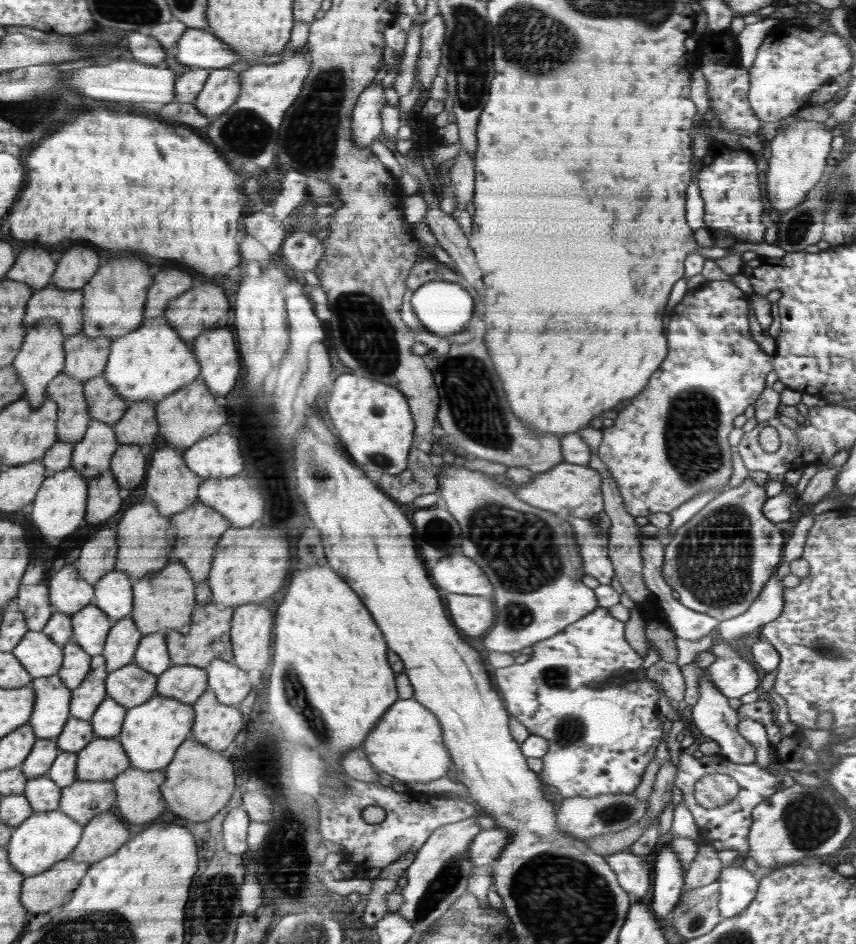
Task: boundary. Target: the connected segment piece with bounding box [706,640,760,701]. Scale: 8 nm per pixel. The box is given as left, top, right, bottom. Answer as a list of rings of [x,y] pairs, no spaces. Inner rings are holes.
[[[717,640],[712,653],[717,660],[706,669],[713,686],[716,686],[724,697],[738,701],[760,685],[756,669],[739,656],[738,647]]]

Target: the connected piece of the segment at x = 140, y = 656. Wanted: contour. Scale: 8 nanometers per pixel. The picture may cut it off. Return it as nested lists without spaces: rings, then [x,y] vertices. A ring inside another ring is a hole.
[[[165,632],[146,635],[137,648],[133,663],[158,676],[171,667]]]

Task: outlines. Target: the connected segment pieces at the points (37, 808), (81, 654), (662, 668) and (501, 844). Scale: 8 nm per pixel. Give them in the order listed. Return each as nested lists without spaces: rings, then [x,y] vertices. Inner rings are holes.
[[[42,775],[27,779],[23,795],[34,812],[48,812],[60,807],[61,790],[48,775]]]
[[[72,640],[63,648],[64,663],[57,675],[61,677],[67,688],[74,690],[80,686],[84,677],[90,672],[91,657]]]
[[[662,660],[645,670],[647,678],[654,682],[661,693],[675,701],[682,701],[685,694],[685,680],[675,663]]]
[[[495,827],[483,830],[474,836],[472,844],[468,846],[468,860],[472,861],[474,866],[490,864],[500,856],[508,842],[510,842],[508,829]]]

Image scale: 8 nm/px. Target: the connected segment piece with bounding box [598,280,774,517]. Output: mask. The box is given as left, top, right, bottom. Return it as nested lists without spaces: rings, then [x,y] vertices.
[[[716,280],[716,282],[708,282],[705,286],[686,292],[682,302],[678,302],[678,306],[674,308],[672,322],[668,324],[668,356],[666,356],[666,360],[660,364],[660,368],[648,380],[648,386],[644,388],[644,392],[640,392],[640,396],[630,400],[630,406],[621,410],[618,418],[614,420],[614,425],[602,429],[603,439],[599,446],[598,458],[606,464],[608,472],[612,474],[614,482],[618,484],[618,490],[620,490],[622,500],[624,500],[624,508],[633,517],[648,517],[650,514],[657,514],[658,512],[670,514],[680,504],[688,502],[690,498],[698,496],[700,492],[714,490],[714,492],[721,493],[727,488],[729,478],[732,476],[732,450],[728,443],[728,434],[734,428],[733,421],[737,416],[744,414],[746,408],[758,398],[758,395],[766,387],[766,375],[774,370],[772,368],[772,355],[764,354],[760,350],[760,346],[752,340],[748,310],[748,294],[743,293],[732,281]]]

